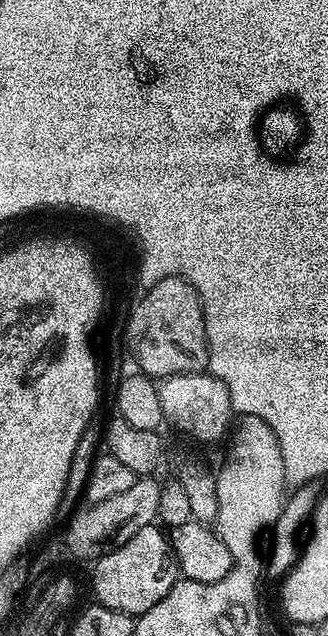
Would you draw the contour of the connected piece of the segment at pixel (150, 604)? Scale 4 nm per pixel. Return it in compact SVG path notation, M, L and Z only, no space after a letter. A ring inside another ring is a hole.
M153 524L142 528L142 532L134 532L126 544L116 546L106 554L101 554L95 559L92 570L92 590L96 593L95 601L106 608L114 608L118 612L126 612L133 616L139 616L154 608L170 588L174 588L178 581L178 567L176 555L172 552L172 543L169 535L159 525Z

